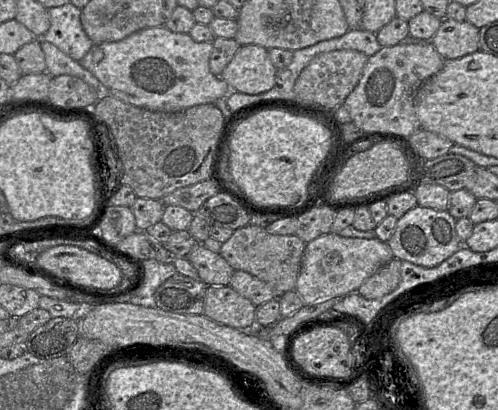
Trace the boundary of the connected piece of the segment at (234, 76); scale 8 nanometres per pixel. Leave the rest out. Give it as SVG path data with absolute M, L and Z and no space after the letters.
M242 45L220 77L231 91L257 95L274 87L276 70L267 49L258 45Z

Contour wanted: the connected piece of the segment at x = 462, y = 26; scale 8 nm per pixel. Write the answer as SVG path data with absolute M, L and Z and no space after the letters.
M445 18L431 43L444 60L462 58L480 50L479 29L468 21Z

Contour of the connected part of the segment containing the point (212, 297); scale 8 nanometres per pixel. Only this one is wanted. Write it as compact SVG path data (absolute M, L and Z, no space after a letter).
M206 286L203 314L239 330L256 326L256 306L231 286Z

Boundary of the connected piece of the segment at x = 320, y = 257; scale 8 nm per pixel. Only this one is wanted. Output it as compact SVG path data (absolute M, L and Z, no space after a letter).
M331 232L323 234L306 243L295 291L304 305L328 297L344 297L351 292L358 292L366 279L393 258L387 243L377 238L347 238Z

